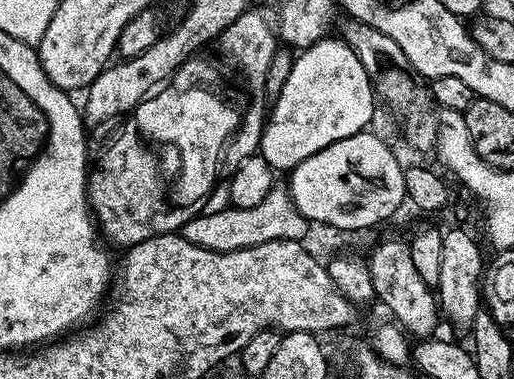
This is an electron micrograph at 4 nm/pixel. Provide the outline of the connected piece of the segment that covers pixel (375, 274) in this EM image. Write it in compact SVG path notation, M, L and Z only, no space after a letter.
M389 237L381 241L373 249L373 254L367 257L371 271L374 298L389 308L394 322L417 339L432 337L438 332L437 317L439 321L439 302L434 290L419 276L414 261L411 260L408 240L400 241L397 237Z

